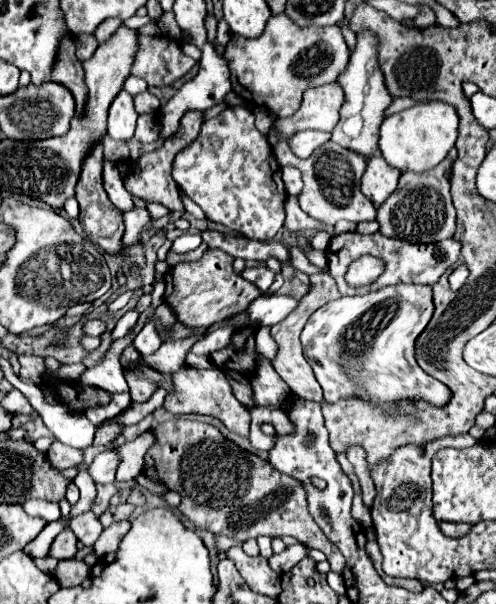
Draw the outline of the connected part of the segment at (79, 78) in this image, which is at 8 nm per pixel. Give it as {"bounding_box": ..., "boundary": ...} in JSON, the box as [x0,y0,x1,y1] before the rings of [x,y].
{"bounding_box":[52,38,88,114],"boundary":[[[66,38],[62,44],[58,62],[54,64],[54,70],[52,70],[52,82],[64,84],[72,92],[76,100],[76,110],[78,114],[82,114],[88,102],[88,88],[84,84],[82,62],[76,58],[76,44],[70,38]]]}

